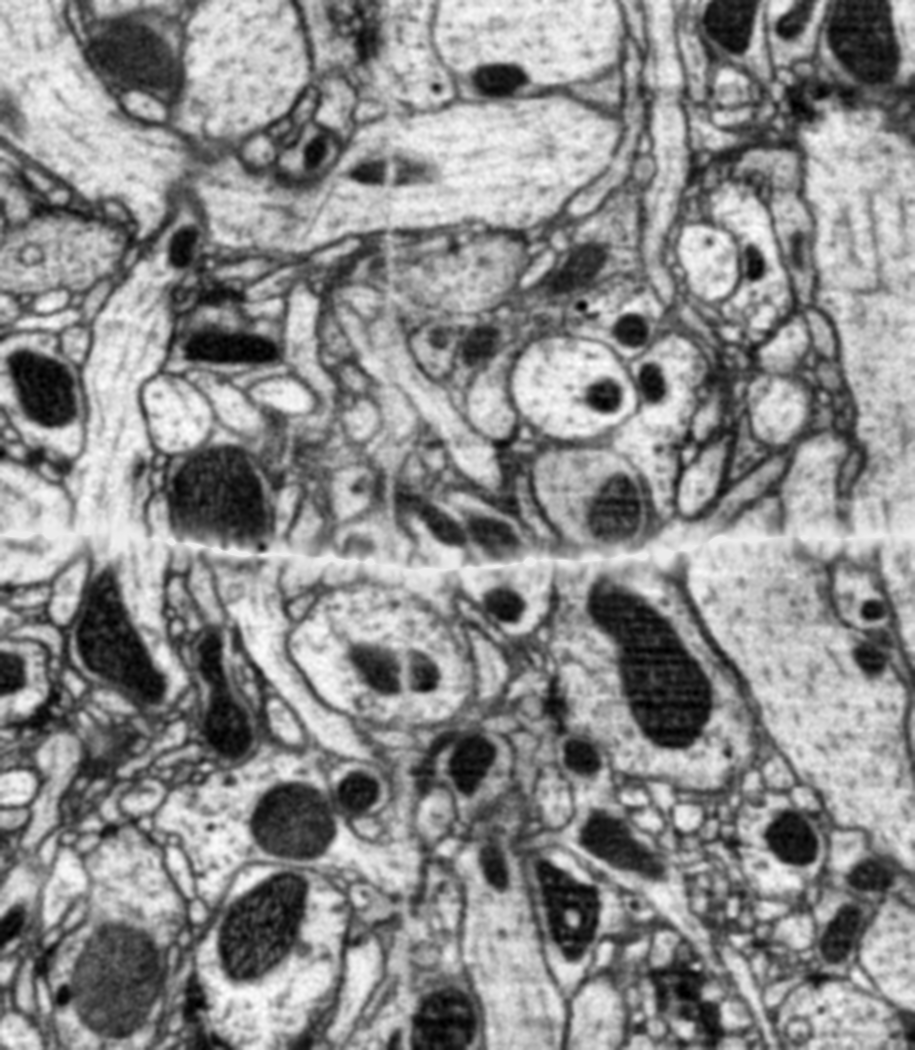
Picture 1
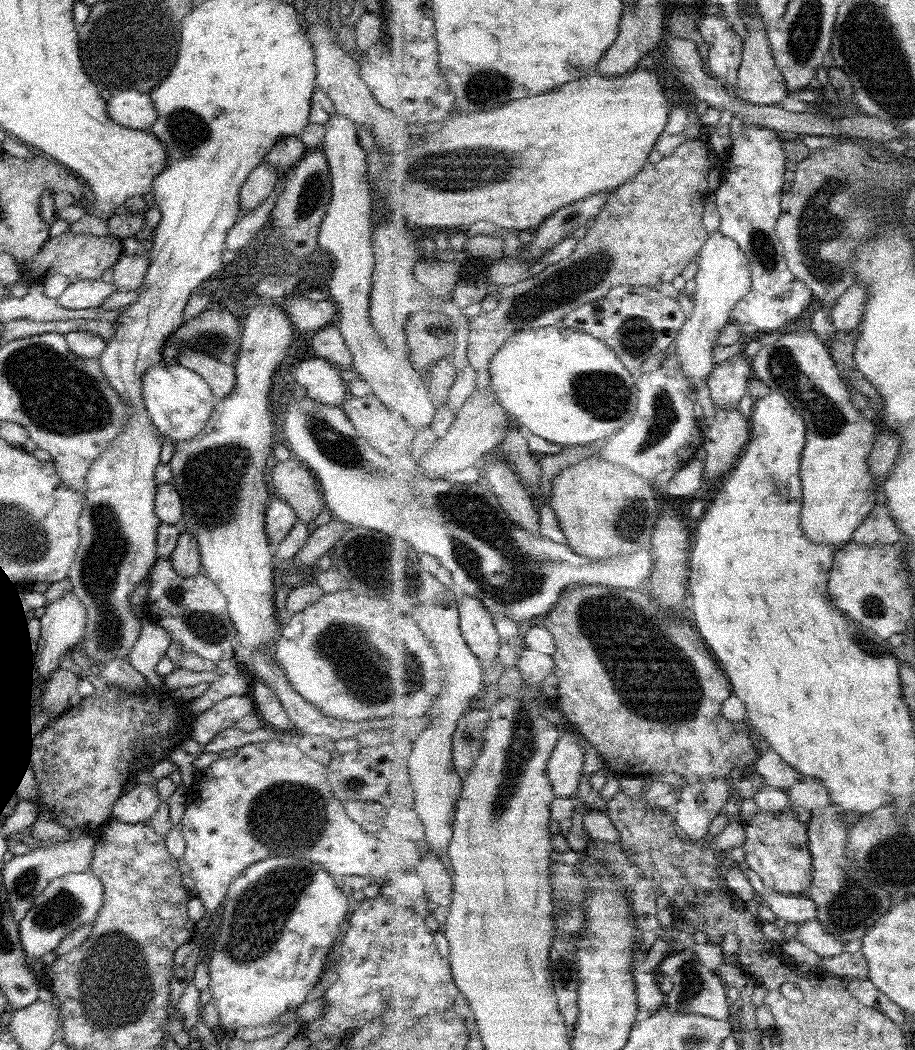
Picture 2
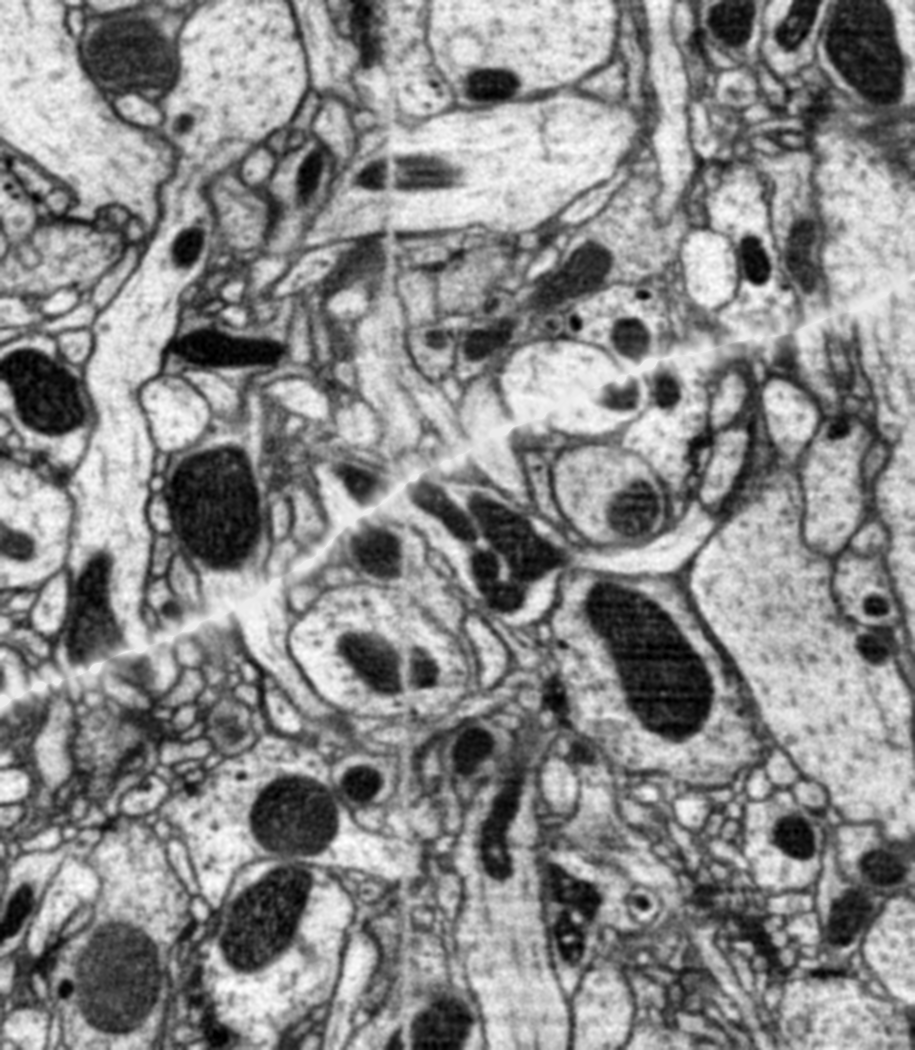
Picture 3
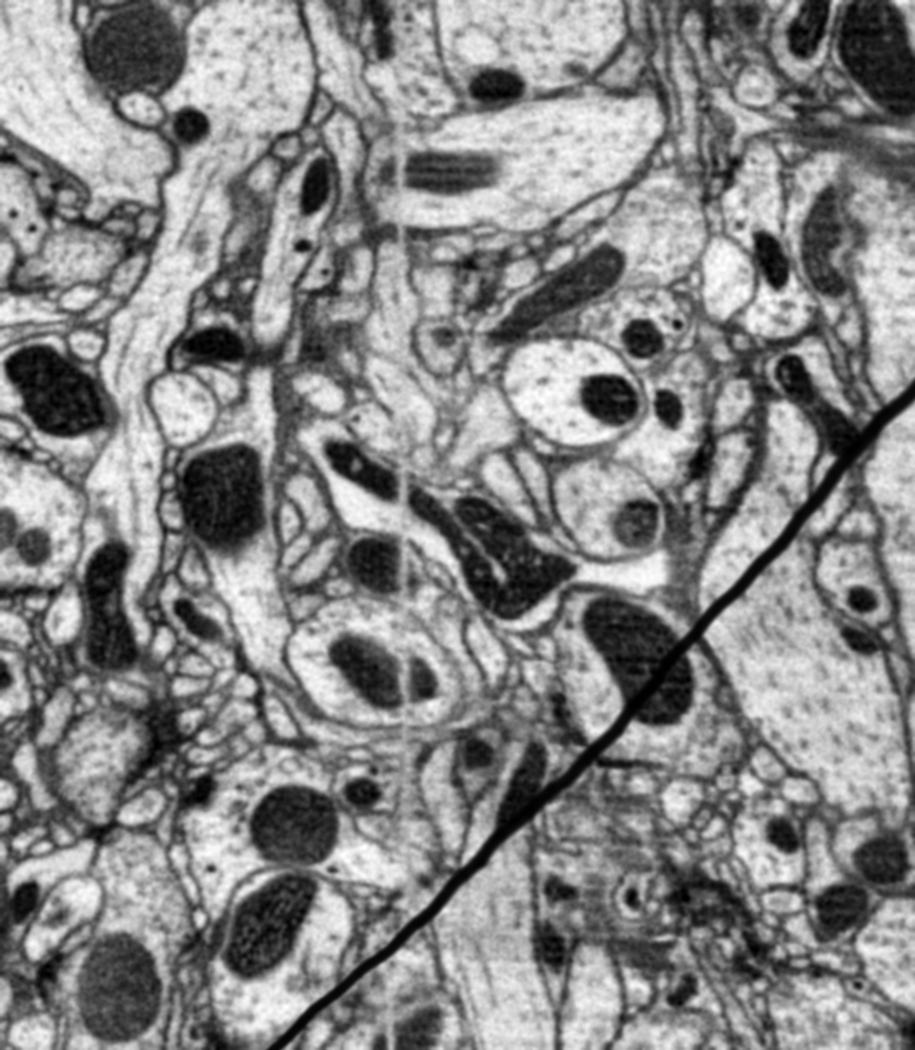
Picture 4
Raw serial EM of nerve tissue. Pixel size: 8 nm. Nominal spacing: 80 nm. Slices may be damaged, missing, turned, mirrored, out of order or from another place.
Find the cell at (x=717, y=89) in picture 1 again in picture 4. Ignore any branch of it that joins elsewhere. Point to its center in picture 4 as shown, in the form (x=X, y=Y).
(x=758, y=85)

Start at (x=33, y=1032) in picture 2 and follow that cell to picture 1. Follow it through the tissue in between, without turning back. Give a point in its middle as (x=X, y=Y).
(x=18, y=1034)

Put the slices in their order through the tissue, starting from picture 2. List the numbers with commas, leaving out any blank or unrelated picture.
2, 4, 3, 1

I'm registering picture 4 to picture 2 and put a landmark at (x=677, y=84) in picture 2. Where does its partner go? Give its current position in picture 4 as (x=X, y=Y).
(x=681, y=88)

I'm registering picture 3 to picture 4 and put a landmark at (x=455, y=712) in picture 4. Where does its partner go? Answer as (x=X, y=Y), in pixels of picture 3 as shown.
(x=454, y=699)

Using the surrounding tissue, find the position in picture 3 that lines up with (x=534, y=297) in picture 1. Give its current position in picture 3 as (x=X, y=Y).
(x=534, y=301)

